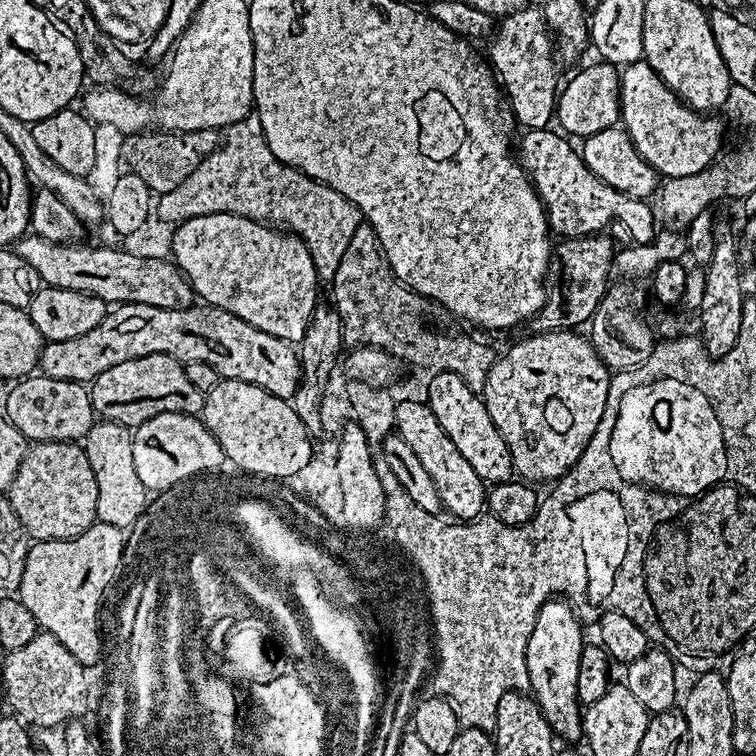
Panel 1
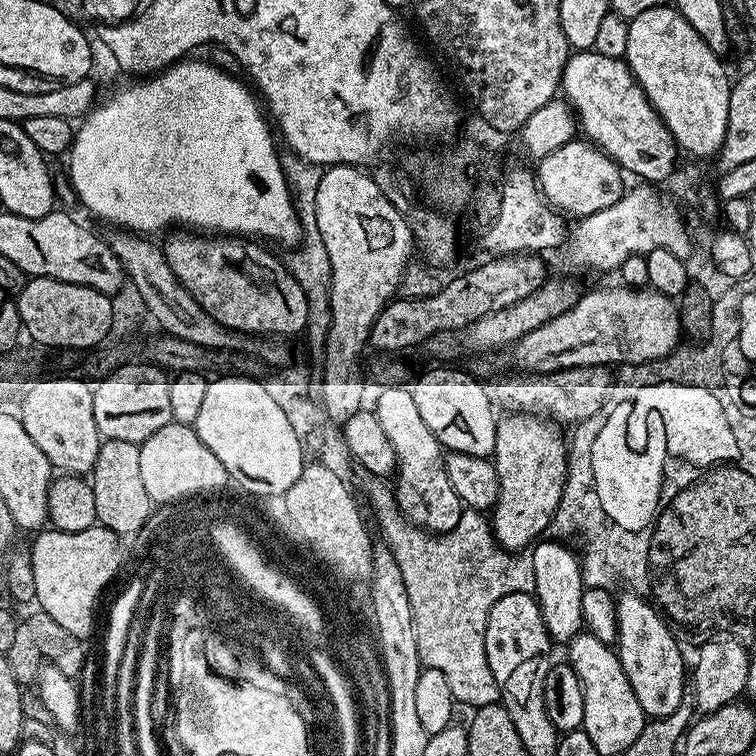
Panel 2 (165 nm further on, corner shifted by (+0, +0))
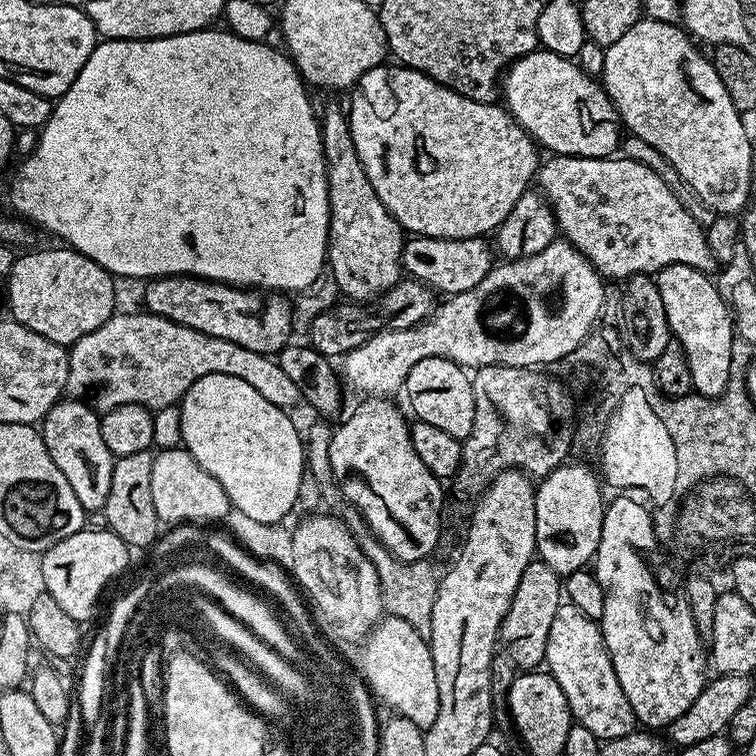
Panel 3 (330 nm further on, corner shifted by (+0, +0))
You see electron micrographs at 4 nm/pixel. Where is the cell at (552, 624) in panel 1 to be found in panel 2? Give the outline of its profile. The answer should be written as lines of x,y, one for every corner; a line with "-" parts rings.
548,539
537,543
530,552
534,562
534,582
536,583
534,595
536,601
540,604
548,635
552,637
553,641
567,642
573,640
575,636
579,636
584,628
582,594
585,585
581,557
576,552
575,554
572,553
564,545
566,543
561,542
559,539

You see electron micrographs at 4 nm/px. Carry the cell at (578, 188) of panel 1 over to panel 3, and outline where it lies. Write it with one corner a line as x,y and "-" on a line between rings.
412,236
404,241
404,258
402,268
413,280
419,280
426,287
431,288
433,293
441,294
445,297
457,296
466,290
474,290
482,278
494,267
494,248
485,237
475,236
474,238
462,238
461,240
451,240
450,238
430,238
429,236

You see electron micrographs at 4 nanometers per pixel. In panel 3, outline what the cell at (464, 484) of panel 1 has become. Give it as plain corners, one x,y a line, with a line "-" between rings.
368,396
348,417
345,415
339,421
339,426
333,431
332,441
330,442
330,472
335,478
337,486
342,490
342,494
347,498
362,514
365,524
375,536
380,539
382,546
386,546
386,550
390,550
392,556
398,557
402,562
413,564
419,560
428,560
431,557
431,552
440,544
440,519
444,516
444,488
442,480
436,477
426,468
425,463
421,458
418,458
418,453
414,450
414,444
411,442
411,427
409,421
404,421
404,416
400,413
400,408
396,404
391,404
391,399
383,396

